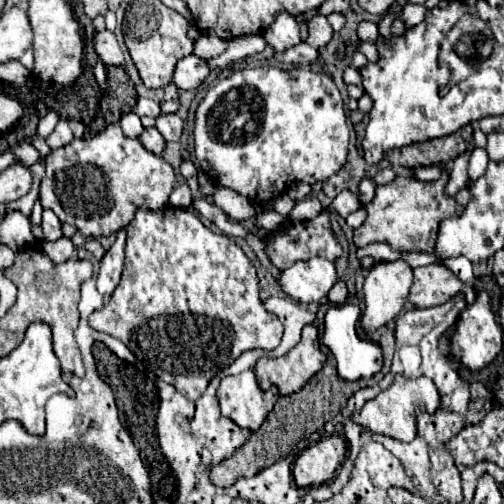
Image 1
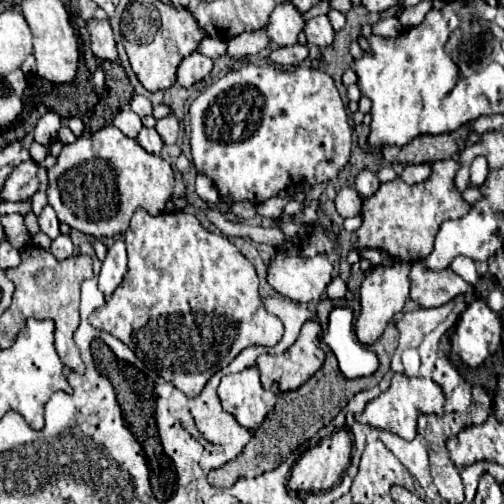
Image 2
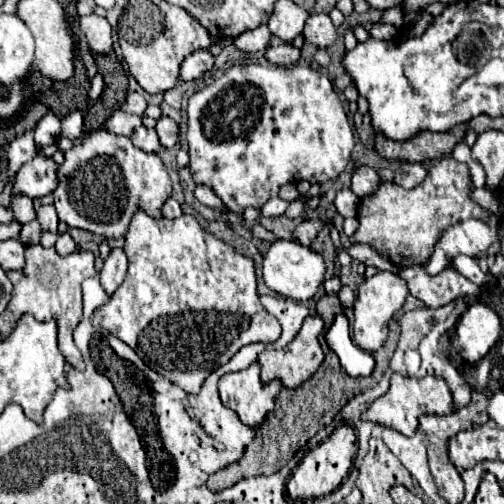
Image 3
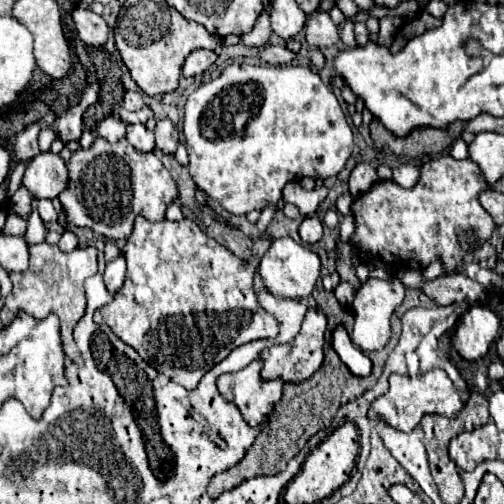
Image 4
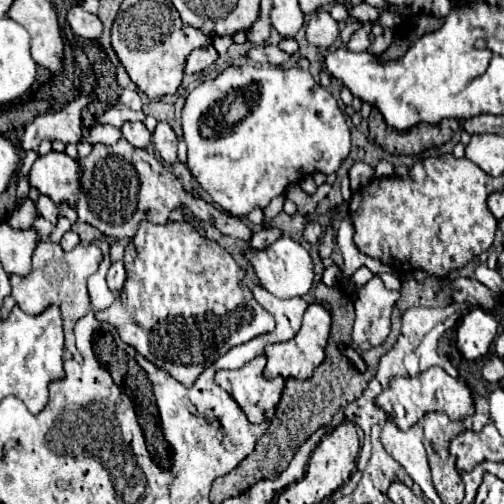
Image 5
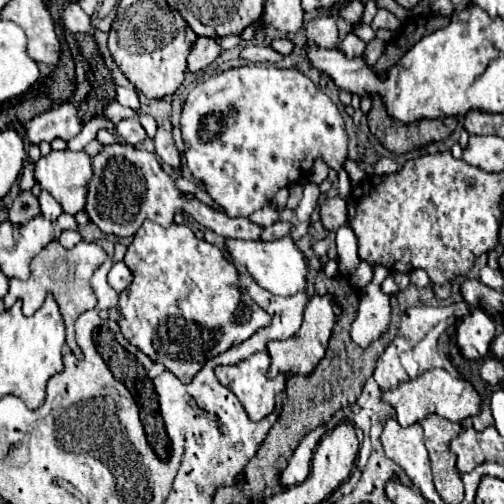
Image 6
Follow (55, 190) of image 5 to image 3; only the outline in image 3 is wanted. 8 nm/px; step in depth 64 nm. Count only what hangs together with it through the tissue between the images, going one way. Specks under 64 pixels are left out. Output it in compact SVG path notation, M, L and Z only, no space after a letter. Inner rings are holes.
M36 156L16 172L12 184L12 196L24 194L28 198L36 198L50 194L58 184L56 168L58 164L52 158Z

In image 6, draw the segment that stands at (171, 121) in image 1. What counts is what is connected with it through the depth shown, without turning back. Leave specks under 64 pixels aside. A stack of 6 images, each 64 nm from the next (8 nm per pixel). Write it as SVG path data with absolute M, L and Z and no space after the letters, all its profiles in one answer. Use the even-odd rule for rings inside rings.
M160 126L156 136L154 136L154 142L156 142L156 154L162 158L162 162L172 166L172 168L178 168L180 166L180 154L178 154L178 150L174 146L172 132Z

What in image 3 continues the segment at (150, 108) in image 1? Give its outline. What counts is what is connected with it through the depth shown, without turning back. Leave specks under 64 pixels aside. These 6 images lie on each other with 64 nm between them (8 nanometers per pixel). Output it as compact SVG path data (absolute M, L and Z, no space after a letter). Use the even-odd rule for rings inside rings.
M130 92L128 94L128 98L126 98L126 104L124 104L124 110L128 110L128 112L132 112L132 114L138 114L138 116L142 116L144 114L144 110L146 110L146 100L140 96L140 94L136 94L136 92Z

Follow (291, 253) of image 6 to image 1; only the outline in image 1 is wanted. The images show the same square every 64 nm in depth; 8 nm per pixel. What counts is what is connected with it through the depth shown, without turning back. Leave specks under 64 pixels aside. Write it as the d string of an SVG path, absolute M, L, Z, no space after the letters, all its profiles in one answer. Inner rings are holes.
M310 258L306 262L296 262L280 272L282 290L296 302L318 302L328 296L332 286L340 280L334 262L326 258Z

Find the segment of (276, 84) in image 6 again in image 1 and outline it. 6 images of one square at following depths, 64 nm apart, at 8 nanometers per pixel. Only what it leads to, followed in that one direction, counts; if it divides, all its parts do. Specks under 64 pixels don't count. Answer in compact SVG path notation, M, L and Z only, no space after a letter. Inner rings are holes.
M309 65L305 67L294 68L294 70L280 70L280 68L246 68L240 72L234 72L232 76L220 80L216 86L212 86L208 90L208 94L204 96L204 100L200 102L198 110L196 110L196 128L194 128L194 154L200 162L200 168L208 174L208 166L210 166L210 178L224 188L230 188L242 196L246 196L250 202L264 202L264 200L272 200L276 196L280 196L290 184L294 182L324 182L328 180L332 174L338 172L338 168L346 162L346 154L348 154L348 126L346 126L346 114L344 114L344 102L342 96L336 88L336 84L332 82L330 76L313 72Z

